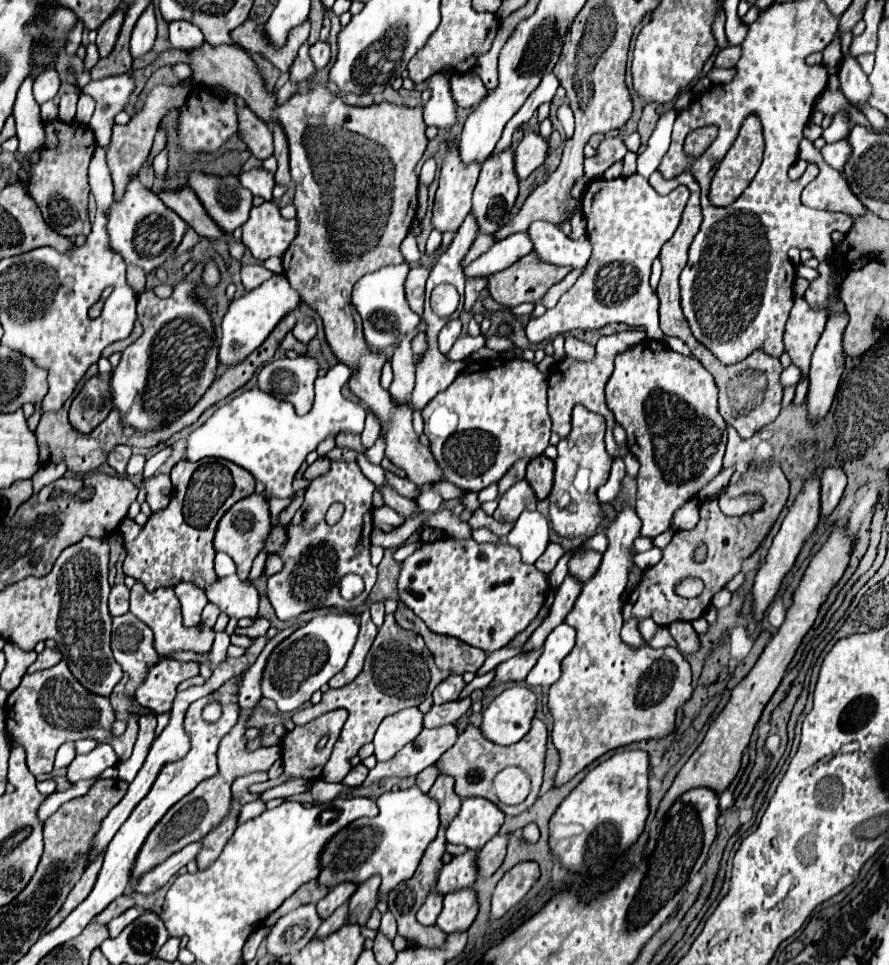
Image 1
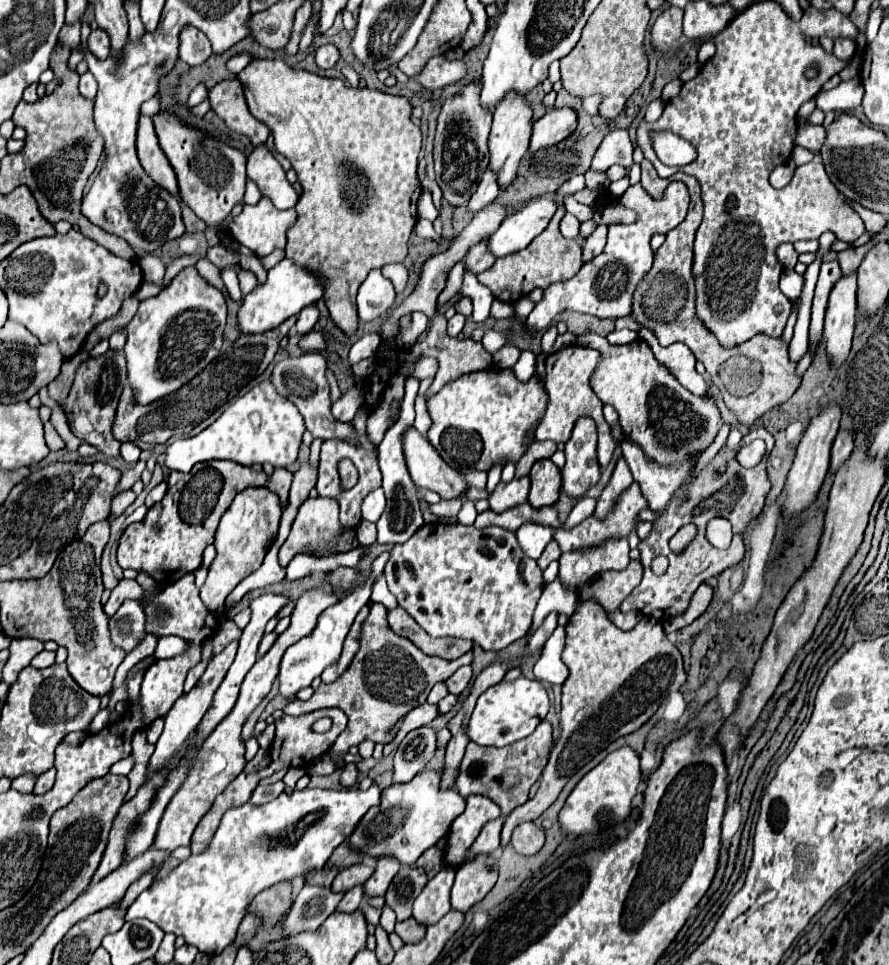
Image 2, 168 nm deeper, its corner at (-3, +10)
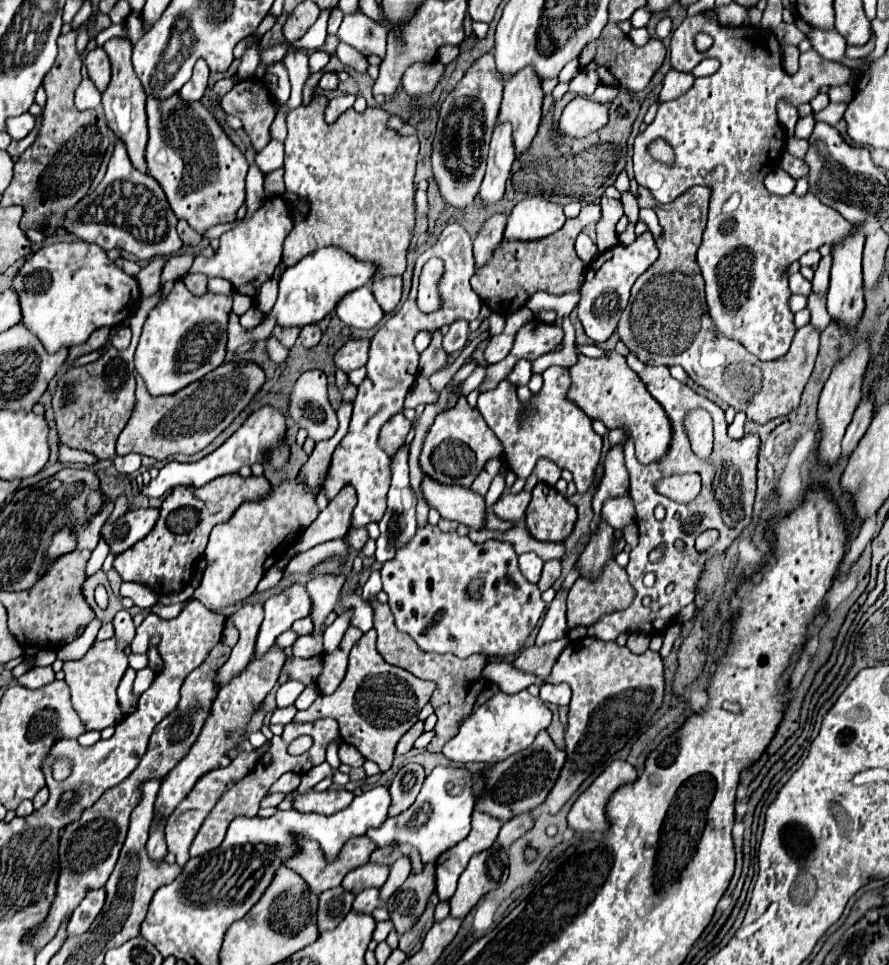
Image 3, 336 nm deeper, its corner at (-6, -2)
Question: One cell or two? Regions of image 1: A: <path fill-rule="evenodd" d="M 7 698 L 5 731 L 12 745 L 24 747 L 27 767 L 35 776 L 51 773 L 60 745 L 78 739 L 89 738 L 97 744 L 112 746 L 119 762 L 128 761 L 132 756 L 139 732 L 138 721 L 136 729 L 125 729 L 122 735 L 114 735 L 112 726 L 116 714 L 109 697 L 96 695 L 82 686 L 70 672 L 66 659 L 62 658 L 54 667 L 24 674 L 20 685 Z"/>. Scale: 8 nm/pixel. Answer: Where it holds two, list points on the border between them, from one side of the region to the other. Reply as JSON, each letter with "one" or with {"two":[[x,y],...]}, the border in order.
{"A":"one"}

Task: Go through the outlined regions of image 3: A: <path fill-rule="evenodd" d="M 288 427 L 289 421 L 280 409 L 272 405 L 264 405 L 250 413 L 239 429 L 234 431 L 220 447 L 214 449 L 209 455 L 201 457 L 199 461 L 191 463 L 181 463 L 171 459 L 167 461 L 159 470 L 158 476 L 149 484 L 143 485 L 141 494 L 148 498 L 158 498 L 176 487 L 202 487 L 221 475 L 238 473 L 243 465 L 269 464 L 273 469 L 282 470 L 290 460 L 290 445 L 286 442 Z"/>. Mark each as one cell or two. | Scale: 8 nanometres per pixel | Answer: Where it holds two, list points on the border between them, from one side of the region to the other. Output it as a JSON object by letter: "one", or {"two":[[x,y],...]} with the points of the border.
{"A":"one"}

